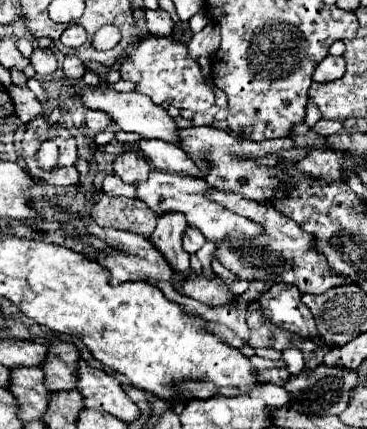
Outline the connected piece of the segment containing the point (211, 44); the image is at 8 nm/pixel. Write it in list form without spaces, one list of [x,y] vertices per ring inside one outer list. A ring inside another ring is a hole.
[[[211,23],[203,31],[197,33],[197,43],[195,41],[189,43],[189,55],[193,59],[197,59],[197,57],[209,57],[209,55],[213,55],[219,49],[219,45],[221,45],[219,25]]]

